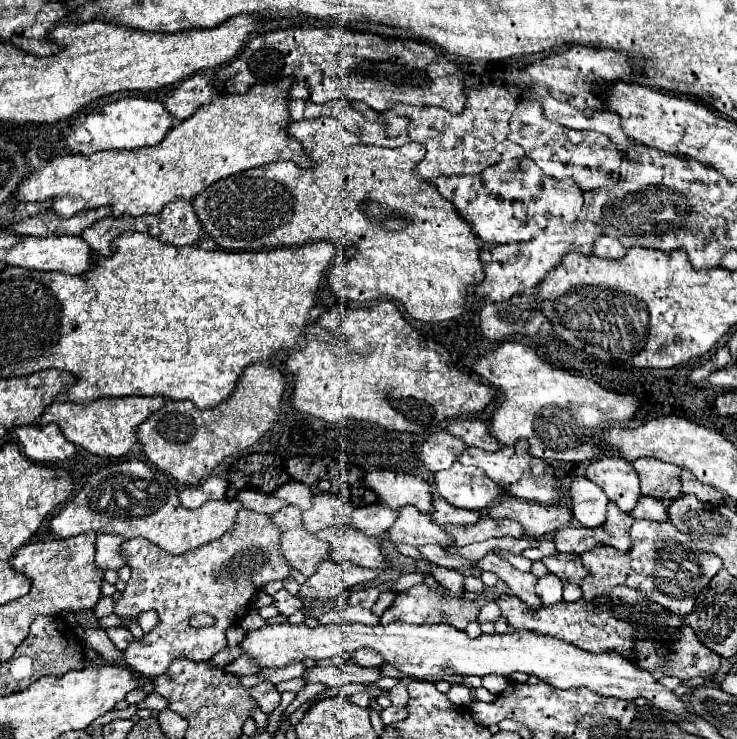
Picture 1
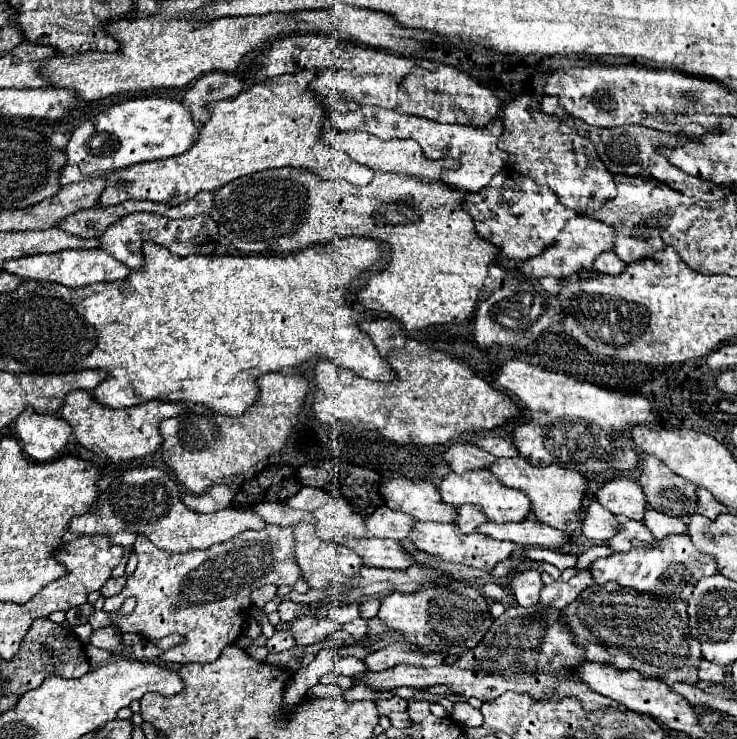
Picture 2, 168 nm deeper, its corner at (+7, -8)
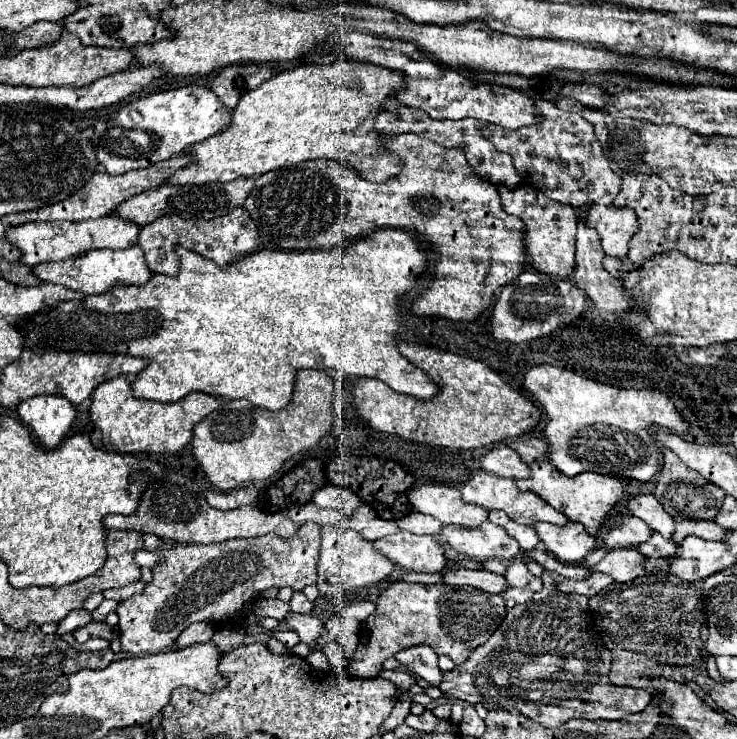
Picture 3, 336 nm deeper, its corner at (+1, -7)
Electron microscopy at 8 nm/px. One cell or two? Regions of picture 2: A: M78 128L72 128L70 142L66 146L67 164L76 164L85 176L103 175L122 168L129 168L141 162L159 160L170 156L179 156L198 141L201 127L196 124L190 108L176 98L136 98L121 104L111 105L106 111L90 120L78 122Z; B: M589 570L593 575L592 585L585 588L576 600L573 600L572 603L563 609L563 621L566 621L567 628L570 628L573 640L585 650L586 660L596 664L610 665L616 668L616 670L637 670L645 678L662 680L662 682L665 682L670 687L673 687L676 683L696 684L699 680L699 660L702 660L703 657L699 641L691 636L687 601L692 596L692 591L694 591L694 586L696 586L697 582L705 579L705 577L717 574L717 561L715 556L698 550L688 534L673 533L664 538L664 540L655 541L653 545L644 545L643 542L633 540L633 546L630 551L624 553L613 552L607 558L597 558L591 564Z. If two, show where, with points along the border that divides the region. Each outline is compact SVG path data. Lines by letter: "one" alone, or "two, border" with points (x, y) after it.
A: one
B: two, border (593, 583), (617, 582), (648, 594), (674, 594), (687, 600)

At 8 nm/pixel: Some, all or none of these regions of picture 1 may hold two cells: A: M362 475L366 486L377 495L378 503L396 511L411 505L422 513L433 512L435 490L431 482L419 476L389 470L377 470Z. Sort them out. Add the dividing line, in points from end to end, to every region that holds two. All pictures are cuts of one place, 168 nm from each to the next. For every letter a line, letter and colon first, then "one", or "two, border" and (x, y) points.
A: one

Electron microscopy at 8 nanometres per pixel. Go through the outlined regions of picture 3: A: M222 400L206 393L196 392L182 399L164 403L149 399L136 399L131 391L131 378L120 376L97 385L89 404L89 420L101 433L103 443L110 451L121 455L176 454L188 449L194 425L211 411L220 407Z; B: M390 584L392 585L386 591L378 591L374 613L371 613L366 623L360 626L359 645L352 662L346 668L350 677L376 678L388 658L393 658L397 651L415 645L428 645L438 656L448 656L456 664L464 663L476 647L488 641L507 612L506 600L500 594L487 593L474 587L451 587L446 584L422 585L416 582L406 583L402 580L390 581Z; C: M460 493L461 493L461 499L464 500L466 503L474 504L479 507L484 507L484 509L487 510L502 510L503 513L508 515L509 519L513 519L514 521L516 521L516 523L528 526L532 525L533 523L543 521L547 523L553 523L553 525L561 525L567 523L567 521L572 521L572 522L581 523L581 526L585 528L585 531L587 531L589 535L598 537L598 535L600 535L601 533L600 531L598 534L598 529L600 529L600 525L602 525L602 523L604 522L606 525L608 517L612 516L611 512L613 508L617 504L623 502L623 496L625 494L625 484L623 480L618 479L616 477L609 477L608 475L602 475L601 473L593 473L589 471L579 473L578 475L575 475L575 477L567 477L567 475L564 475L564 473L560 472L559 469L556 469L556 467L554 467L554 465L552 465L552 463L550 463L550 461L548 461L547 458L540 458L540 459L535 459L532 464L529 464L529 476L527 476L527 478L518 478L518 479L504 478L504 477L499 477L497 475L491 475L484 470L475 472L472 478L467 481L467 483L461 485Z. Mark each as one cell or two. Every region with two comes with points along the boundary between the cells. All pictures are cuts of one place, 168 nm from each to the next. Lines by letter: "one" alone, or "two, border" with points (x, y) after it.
A: one
B: one
C: two, border (515, 479), (514, 482), (517, 488), (535, 492), (569, 520)

